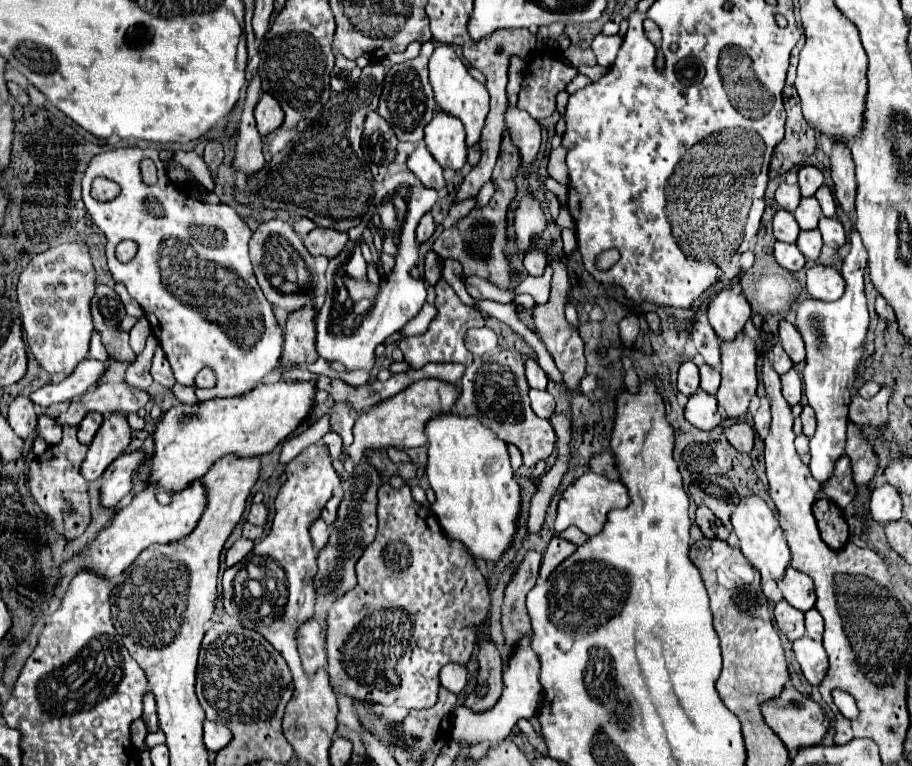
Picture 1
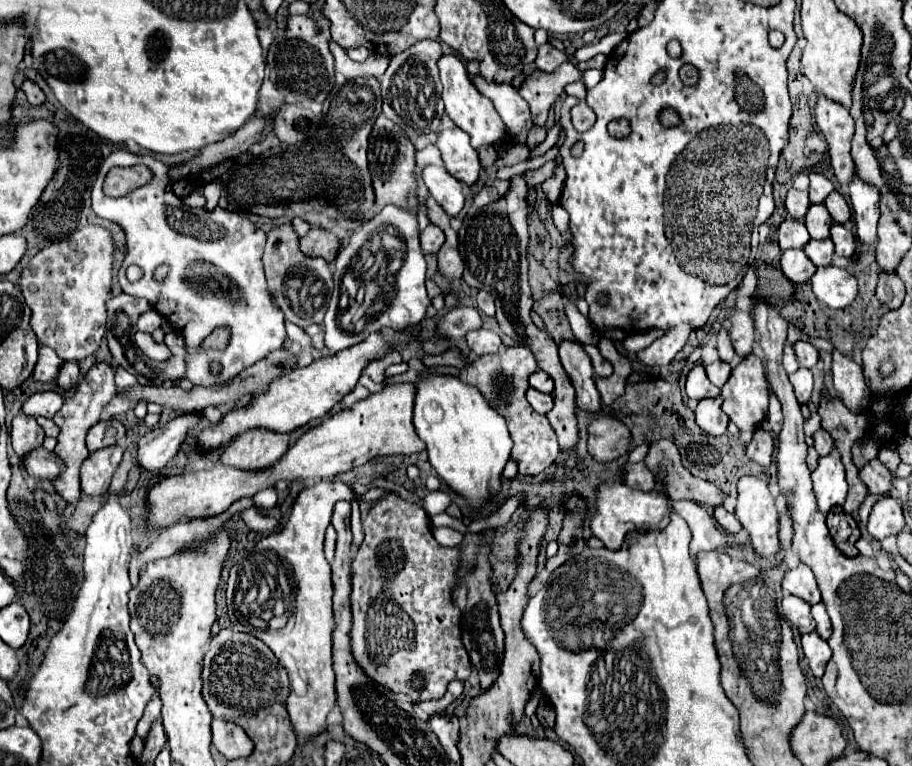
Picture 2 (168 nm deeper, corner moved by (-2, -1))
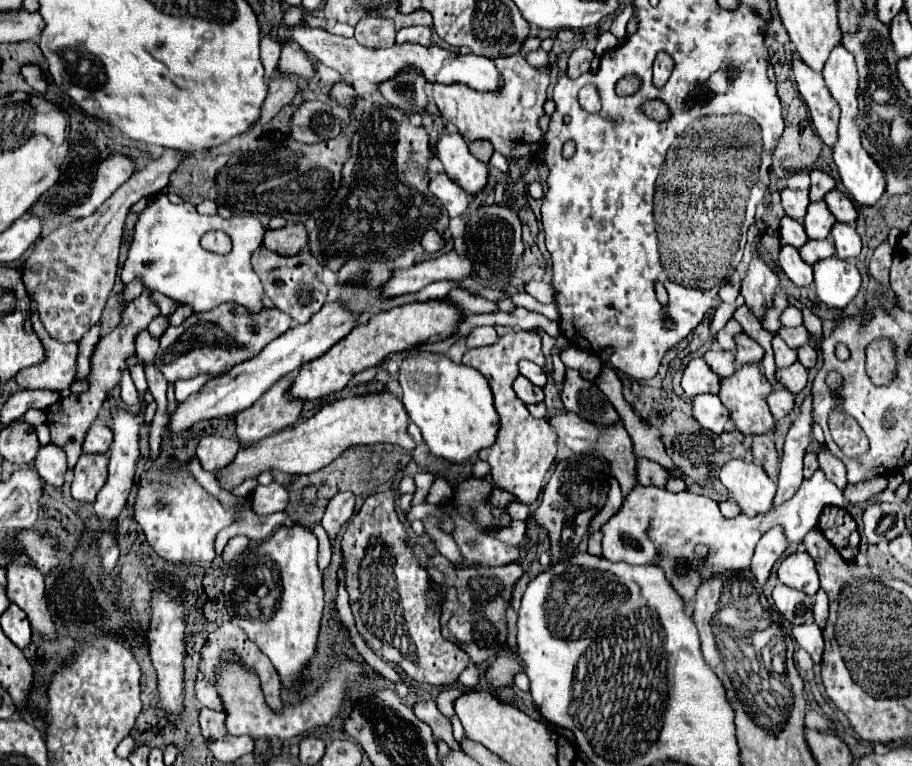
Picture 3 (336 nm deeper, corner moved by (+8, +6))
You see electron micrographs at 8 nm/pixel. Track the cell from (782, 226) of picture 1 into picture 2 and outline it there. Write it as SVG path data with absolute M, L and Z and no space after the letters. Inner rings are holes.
M785 219L779 225L779 247L781 249L803 249L805 243L809 241L809 233L803 221L795 221L795 219Z

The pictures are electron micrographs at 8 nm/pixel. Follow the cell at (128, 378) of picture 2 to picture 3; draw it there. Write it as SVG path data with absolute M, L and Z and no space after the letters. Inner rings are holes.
M125 370L123 372L123 378L121 378L121 400L127 404L127 406L137 406L141 412L145 412L145 402L141 400L129 372Z

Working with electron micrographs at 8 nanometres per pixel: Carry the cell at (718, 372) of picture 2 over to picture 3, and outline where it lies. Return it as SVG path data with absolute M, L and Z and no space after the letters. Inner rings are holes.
M711 350L705 356L705 362L709 364L709 368L719 374L721 378L727 378L735 372L735 354L733 352L725 352L725 350Z

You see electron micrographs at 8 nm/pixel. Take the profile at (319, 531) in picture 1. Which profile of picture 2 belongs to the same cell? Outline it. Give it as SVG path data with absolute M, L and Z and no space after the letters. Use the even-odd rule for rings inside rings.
M329 525L329 527L327 527L327 537L325 537L325 557L327 557L329 563L333 561L333 555L335 555L335 539L337 539L337 533L335 533L335 529Z

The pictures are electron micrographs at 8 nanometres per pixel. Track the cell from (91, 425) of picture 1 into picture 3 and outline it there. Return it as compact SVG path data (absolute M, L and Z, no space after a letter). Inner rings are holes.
M95 420L93 426L87 432L83 452L87 452L87 454L107 454L111 442L113 442L113 432L105 426L103 420Z

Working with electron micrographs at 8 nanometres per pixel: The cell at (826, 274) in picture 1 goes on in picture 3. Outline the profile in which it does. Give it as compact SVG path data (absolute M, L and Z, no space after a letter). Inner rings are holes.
M837 256L821 260L813 266L817 296L831 308L845 308L861 290L861 274L855 264Z

